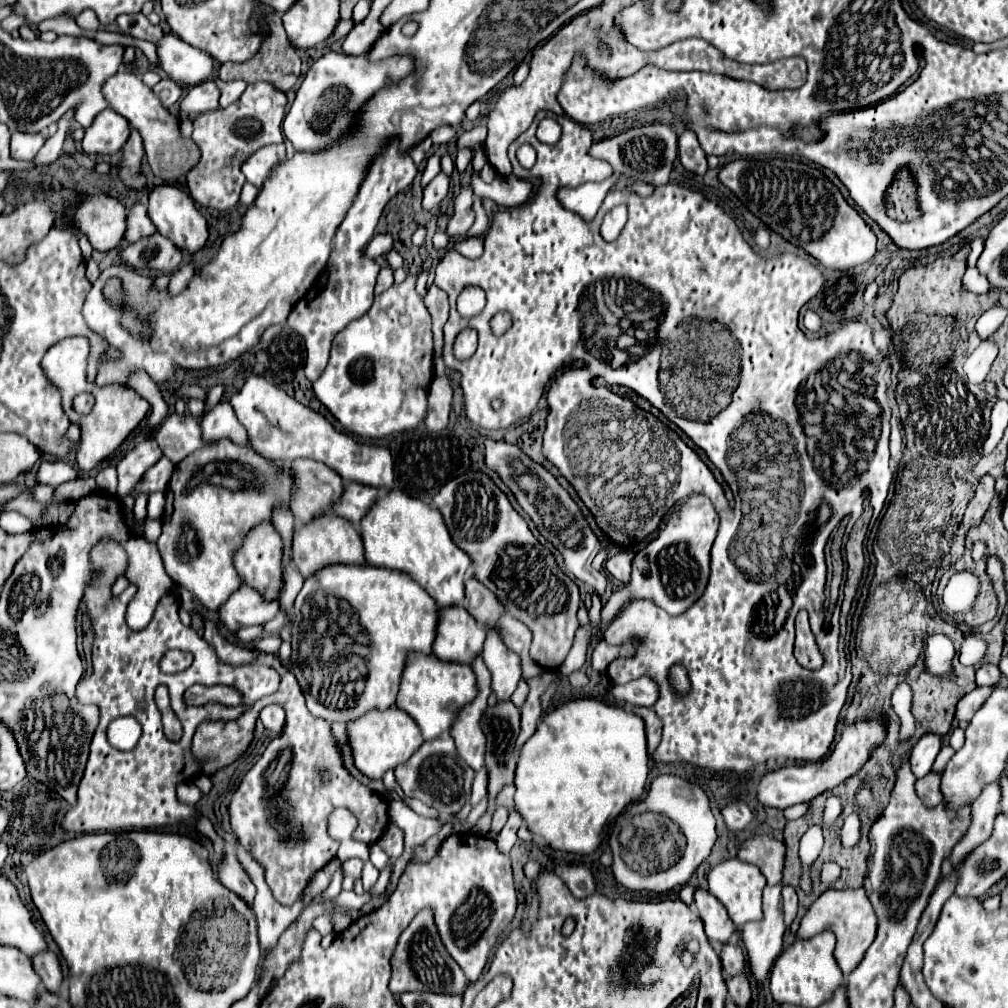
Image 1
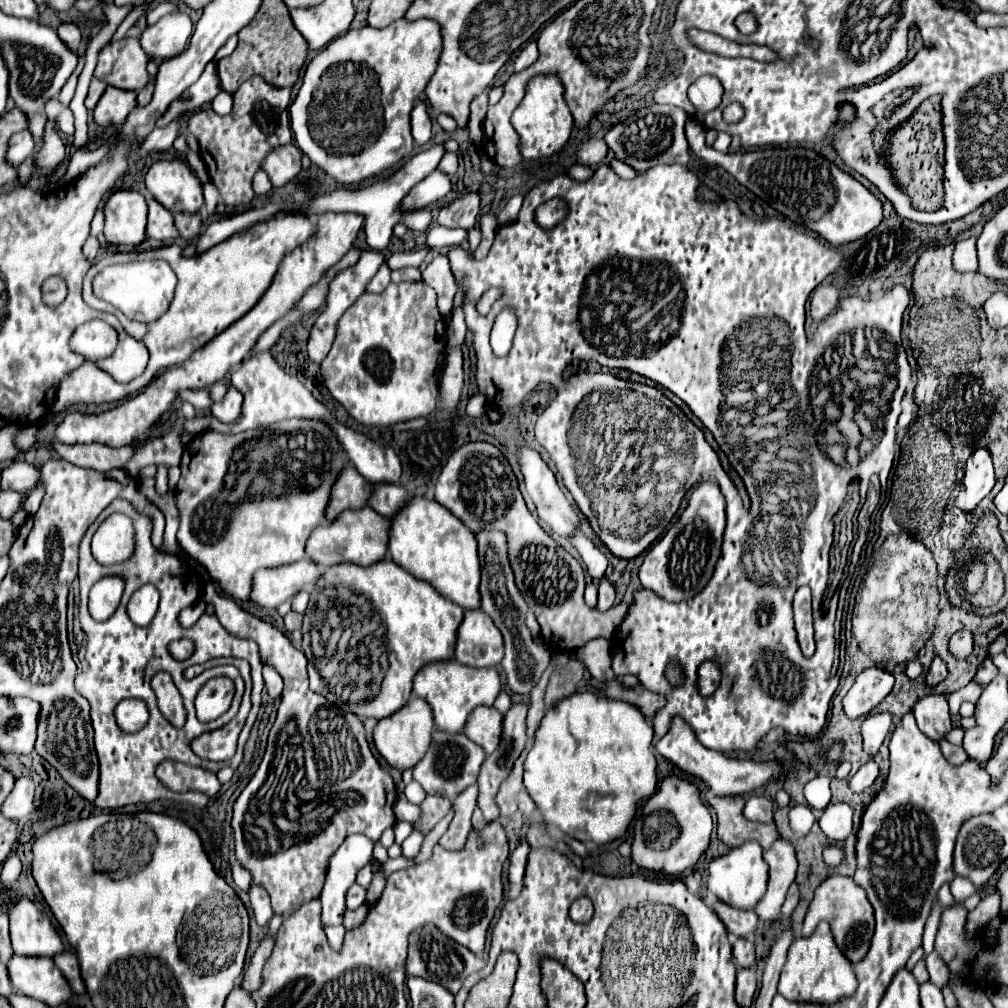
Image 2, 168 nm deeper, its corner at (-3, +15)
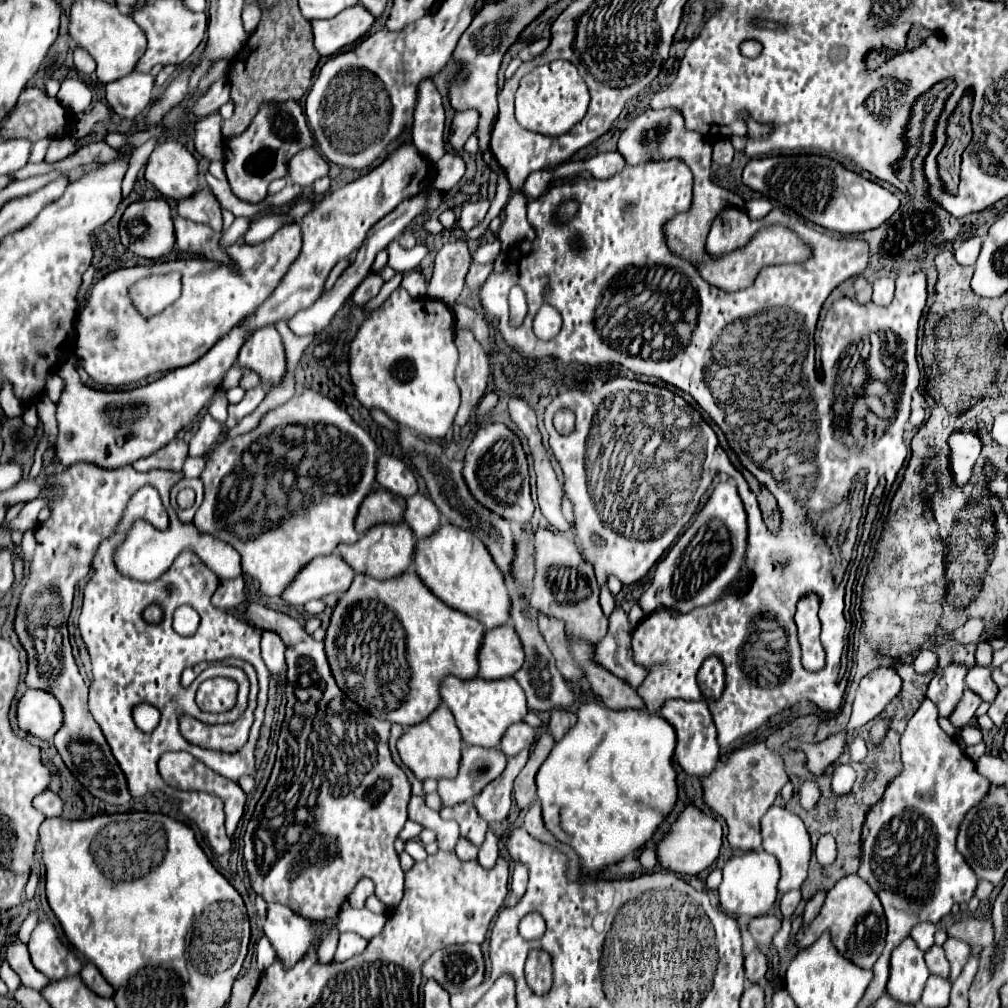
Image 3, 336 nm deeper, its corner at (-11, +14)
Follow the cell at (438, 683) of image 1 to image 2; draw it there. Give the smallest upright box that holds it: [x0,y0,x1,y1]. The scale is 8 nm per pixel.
[413,660,501,732]

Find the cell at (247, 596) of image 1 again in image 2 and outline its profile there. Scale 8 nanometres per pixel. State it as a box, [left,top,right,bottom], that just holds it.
[251,558,321,608]

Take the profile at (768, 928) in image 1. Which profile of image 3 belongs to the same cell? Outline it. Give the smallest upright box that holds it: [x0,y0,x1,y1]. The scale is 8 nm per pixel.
[761,805,811,895]

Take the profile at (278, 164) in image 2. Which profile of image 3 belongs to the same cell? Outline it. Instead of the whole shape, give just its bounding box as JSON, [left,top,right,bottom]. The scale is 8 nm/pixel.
[287,147,329,187]

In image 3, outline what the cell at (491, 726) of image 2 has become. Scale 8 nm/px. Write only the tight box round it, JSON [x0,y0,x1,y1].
[499,723,535,757]

